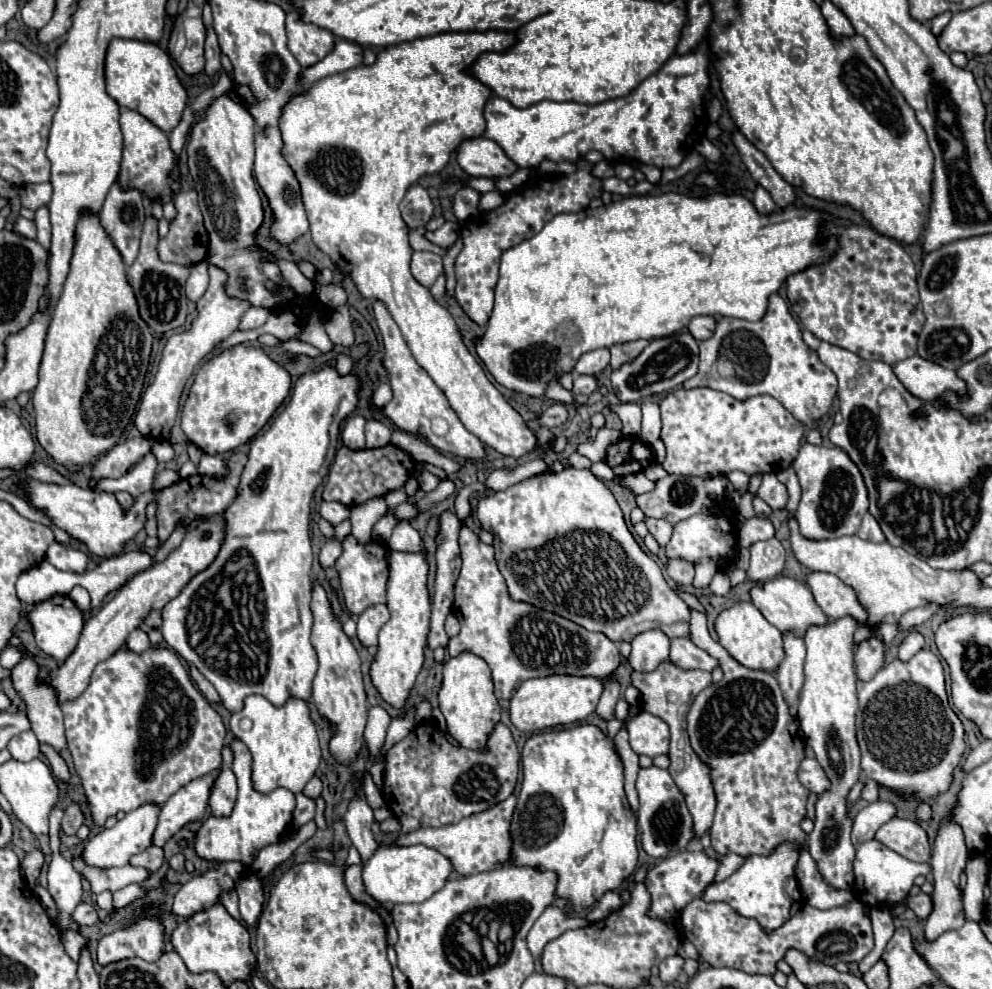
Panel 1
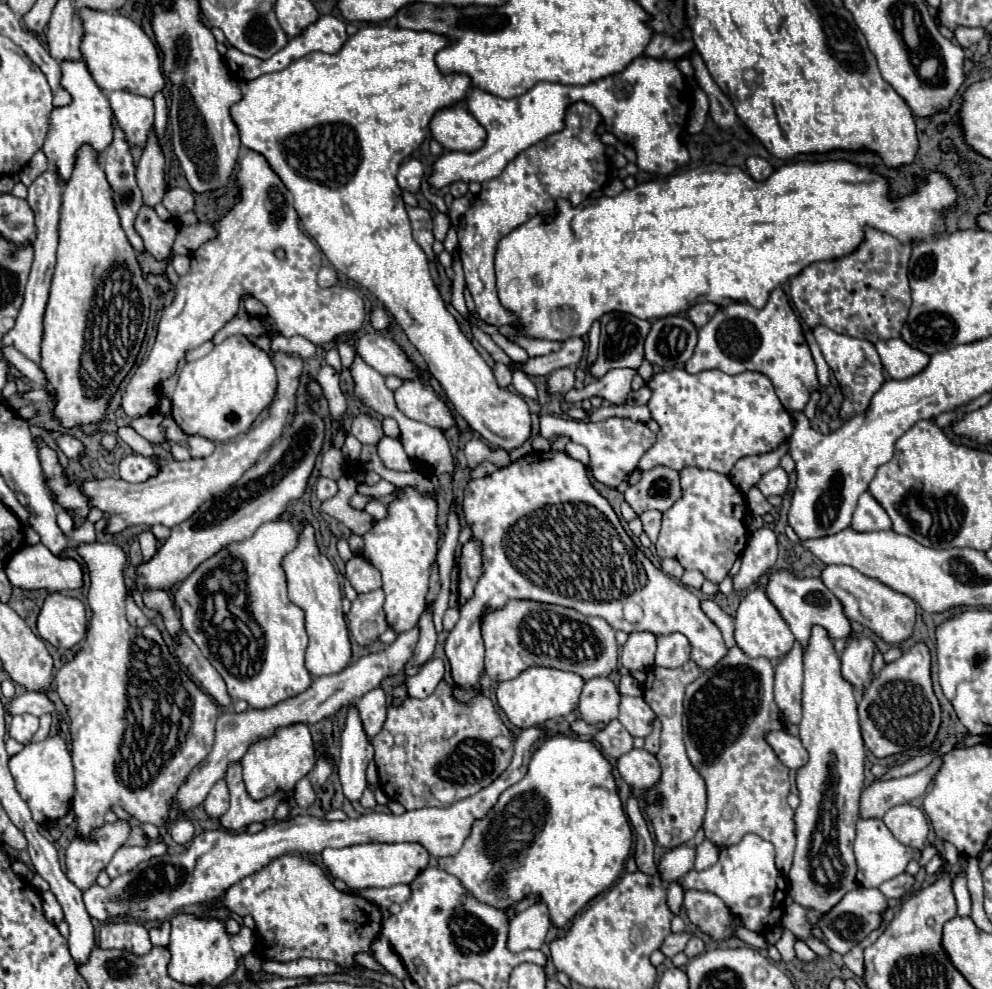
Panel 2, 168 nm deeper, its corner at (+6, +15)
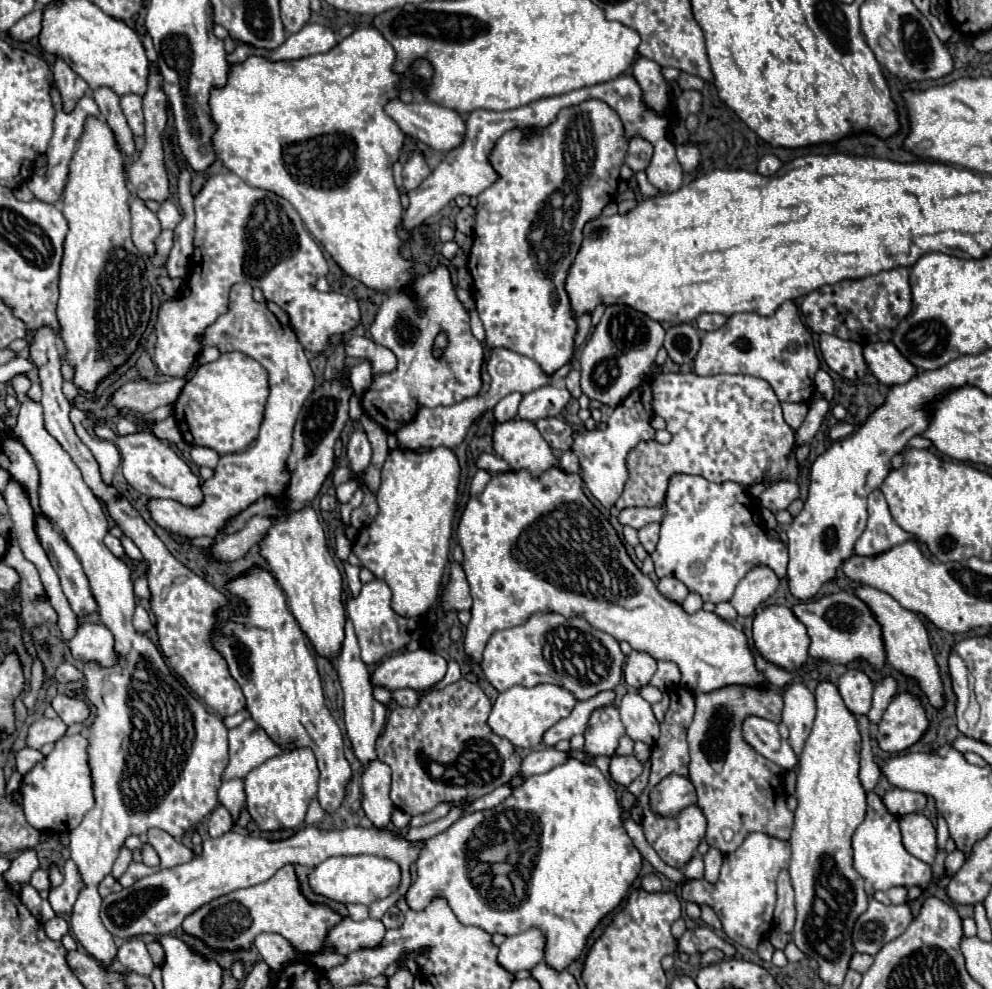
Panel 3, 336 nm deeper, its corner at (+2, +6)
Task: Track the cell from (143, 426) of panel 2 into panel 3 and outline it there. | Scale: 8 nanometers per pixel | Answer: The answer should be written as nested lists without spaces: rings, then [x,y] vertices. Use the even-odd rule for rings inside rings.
[[[168,417],[168,419],[160,421],[160,423],[154,423],[152,425],[152,433],[156,433],[156,437],[160,437],[164,441],[170,441],[170,443],[182,441],[182,433],[180,433],[174,417]]]

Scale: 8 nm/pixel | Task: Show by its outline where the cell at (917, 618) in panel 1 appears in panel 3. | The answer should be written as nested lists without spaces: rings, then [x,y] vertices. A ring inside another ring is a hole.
[[[860,585],[854,589],[854,595],[864,601],[872,613],[872,617],[878,621],[880,629],[882,629],[882,643],[884,643],[884,651],[886,651],[886,659],[888,663],[902,671],[904,675],[908,677],[914,677],[922,691],[928,695],[930,703],[934,707],[942,707],[944,705],[944,697],[942,697],[942,681],[940,681],[940,675],[938,675],[938,665],[934,661],[934,655],[932,655],[932,649],[930,649],[930,643],[928,643],[928,633],[926,633],[926,627],[922,625],[922,621],[918,619],[916,613],[904,609],[894,597],[890,597],[888,593],[884,591],[878,591],[874,587],[868,587],[868,585]]]

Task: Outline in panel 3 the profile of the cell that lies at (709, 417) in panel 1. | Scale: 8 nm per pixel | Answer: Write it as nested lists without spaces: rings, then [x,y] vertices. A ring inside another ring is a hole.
[[[660,373],[652,381],[652,409],[666,421],[672,441],[666,445],[646,441],[628,455],[630,477],[616,501],[618,509],[660,505],[672,473],[700,475],[712,483],[734,481],[748,487],[756,481],[790,477],[796,469],[796,465],[788,465],[794,429],[784,421],[776,393],[760,377]]]

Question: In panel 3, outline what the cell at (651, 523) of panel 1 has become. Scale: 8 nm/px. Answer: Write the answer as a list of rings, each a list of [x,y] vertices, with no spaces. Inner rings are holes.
[[[650,523],[646,527],[642,527],[638,531],[638,537],[640,537],[640,543],[644,545],[644,549],[648,553],[652,553],[656,549],[656,541],[658,541],[658,531],[660,531],[660,525],[658,523]]]

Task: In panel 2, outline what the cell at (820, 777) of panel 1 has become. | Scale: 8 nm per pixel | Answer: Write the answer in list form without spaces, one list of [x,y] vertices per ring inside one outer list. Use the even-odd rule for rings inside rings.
[[[772,730],[766,734],[766,742],[772,746],[776,756],[780,758],[782,764],[788,768],[800,768],[804,760],[808,760],[808,752],[804,752],[804,746],[796,736],[790,736],[784,730]]]

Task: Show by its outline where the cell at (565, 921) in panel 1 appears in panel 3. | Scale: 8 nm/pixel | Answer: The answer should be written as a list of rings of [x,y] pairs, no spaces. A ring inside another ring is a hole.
[[[528,929],[524,933],[506,937],[506,941],[500,945],[498,963],[510,973],[532,969],[544,959],[544,945],[546,937],[540,929]]]

